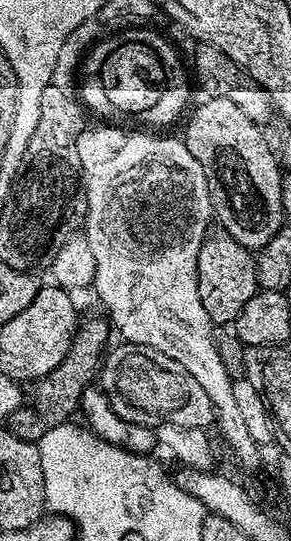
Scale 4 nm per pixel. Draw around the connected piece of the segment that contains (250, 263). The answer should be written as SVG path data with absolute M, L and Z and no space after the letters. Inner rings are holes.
M213 226L205 233L197 259L197 285L199 302L203 302L203 310L207 310L214 325L232 325L239 310L243 310L243 306L247 306L247 302L251 302L253 295L259 291L256 264L256 255L250 249L239 246L225 228Z

